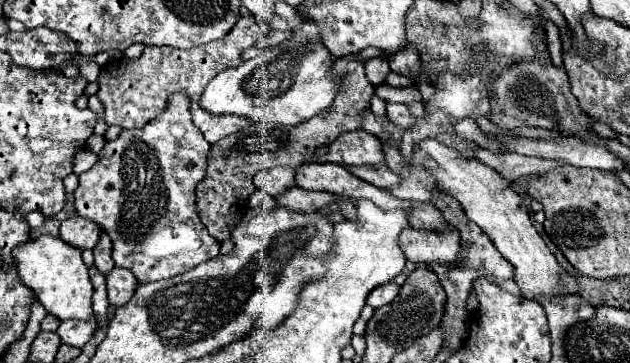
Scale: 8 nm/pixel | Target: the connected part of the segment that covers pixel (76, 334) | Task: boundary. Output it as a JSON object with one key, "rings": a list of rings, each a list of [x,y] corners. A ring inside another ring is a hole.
{"rings":[[[91,317],[89,321],[61,321],[57,335],[61,337],[63,345],[73,345],[73,347],[83,347],[91,337],[93,331],[97,329],[95,317]]]}

